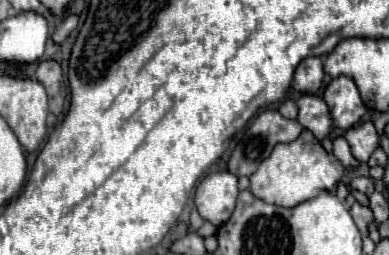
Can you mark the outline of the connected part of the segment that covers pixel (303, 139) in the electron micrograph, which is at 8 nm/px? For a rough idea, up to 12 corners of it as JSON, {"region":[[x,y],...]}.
{"region":[[304,129],[276,145],[250,193],[290,209],[334,191],[344,167]]}

